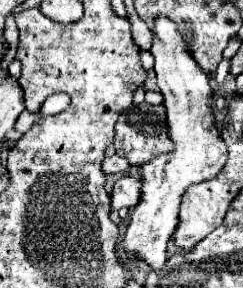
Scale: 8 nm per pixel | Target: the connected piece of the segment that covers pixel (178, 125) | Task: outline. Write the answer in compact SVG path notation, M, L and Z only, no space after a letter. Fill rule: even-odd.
M158 18L154 26L154 44L150 48L156 64L154 72L158 78L158 88L164 96L164 106L168 114L170 138L176 148L168 154L160 154L142 166L142 198L134 212L130 214L130 224L122 240L124 254L136 256L142 260L152 272L160 272L166 262L166 244L178 226L178 208L184 190L190 184L208 180L220 172L226 162L226 146L216 130L216 120L212 114L212 88L208 84L208 76L196 66L180 32L174 22L168 18Z

